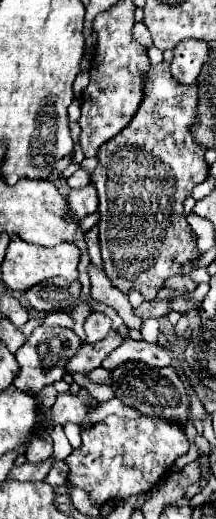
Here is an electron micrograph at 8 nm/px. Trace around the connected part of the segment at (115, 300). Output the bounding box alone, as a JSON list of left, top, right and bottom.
[89,264,143,330]

